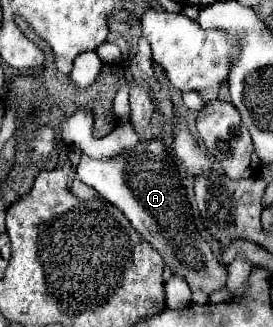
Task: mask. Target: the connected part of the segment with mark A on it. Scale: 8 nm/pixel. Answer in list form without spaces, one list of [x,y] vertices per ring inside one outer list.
[[[163,140],[141,142],[119,156],[103,160],[81,156],[75,174],[81,182],[97,190],[99,196],[117,206],[129,218],[131,226],[161,254],[165,266],[169,266],[173,274],[185,276],[191,288],[199,288],[205,294],[225,288],[227,266],[213,258],[209,244],[205,244],[203,236],[197,232],[185,186]]]

